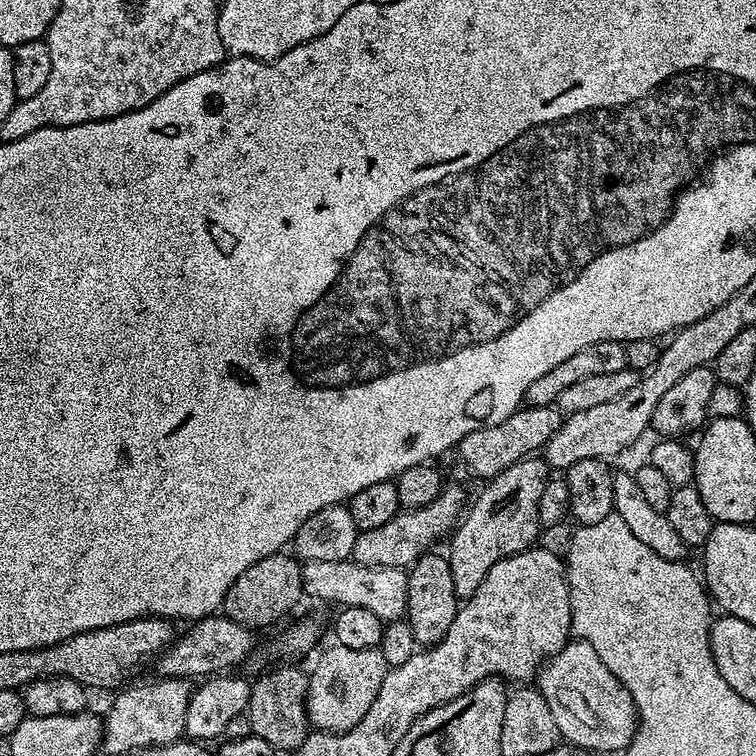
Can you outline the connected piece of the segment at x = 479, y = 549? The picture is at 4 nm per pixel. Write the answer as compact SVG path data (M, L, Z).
M525 458L483 485L484 493L473 504L471 501L466 515L451 533L452 545L446 549L457 597L472 596L474 590L482 586L486 570L490 570L494 562L524 552L537 543L536 535L542 532L538 500L549 479L550 469L543 459Z

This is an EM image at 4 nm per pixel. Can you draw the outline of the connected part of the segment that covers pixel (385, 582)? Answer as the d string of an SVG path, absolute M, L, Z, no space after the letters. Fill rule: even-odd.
M352 559L338 562L307 562L301 567L300 577L304 583L304 596L313 596L316 600L329 600L335 606L353 608L362 606L362 610L371 610L385 622L403 621L408 611L408 573L403 568L386 566L385 568L363 568Z

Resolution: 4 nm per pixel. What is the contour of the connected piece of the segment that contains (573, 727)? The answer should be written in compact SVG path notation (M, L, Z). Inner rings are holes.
M573 639L564 645L561 652L551 657L539 673L538 687L550 706L550 714L554 714L554 722L558 722L561 737L575 744L576 747L586 748L592 754L596 752L623 753L632 739L636 737L638 727L636 703L619 678L610 674L602 658L598 658L594 646L590 646L585 640Z

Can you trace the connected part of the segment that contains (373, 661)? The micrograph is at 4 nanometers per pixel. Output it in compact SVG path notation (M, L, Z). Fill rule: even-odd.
M336 644L320 656L308 676L308 722L313 729L321 732L348 732L374 706L378 690L382 690L382 678L386 678L389 666L383 660L379 648L350 650Z

